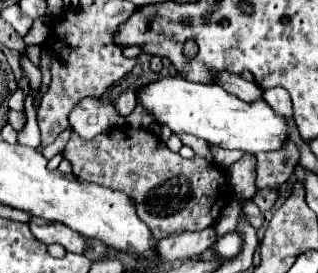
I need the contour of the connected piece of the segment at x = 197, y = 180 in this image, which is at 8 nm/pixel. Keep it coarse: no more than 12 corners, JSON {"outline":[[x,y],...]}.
{"outline":[[129,125],[63,149],[153,239],[213,227],[225,171]]}

